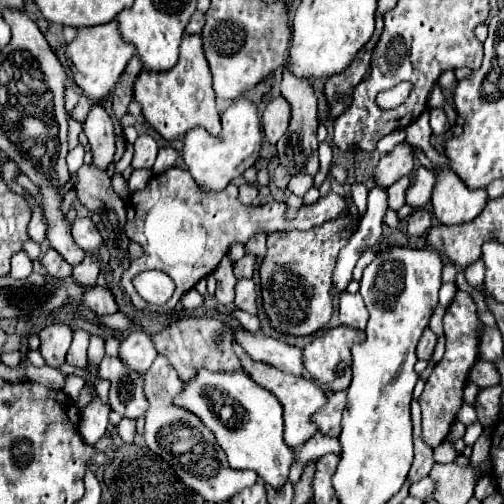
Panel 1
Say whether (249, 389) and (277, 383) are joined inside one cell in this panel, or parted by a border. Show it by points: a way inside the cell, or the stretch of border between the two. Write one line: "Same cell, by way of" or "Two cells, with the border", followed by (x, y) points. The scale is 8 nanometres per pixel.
Two cells, with the border (242, 369), (259, 386), (266, 388), (279, 399), (283, 407), (285, 444), (288, 444), (289, 448), (292, 448), (294, 451)

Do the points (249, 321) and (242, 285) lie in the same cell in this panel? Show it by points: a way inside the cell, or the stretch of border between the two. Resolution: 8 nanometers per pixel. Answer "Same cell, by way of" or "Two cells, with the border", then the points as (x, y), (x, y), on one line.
Two cells, with the border (233, 308), (244, 310), (249, 314), (256, 315)

